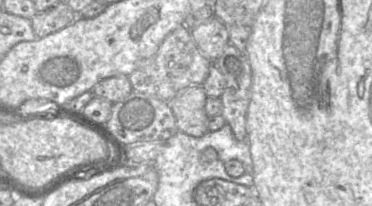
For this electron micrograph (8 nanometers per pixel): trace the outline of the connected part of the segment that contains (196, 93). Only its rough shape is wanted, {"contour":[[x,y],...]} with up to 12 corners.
{"contour":[[202,85],[181,90],[170,102],[178,131],[208,132]]}

